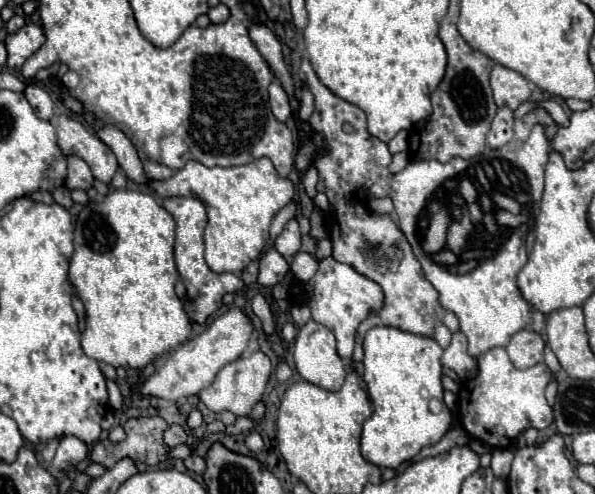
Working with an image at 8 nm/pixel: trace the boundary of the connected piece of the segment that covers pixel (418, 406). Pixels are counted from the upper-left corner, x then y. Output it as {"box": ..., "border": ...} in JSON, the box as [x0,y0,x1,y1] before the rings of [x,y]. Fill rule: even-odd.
{"box":[361,326,454,470],"border":[[[379,326],[365,334],[363,350],[363,380],[373,404],[373,416],[363,424],[361,454],[379,468],[395,470],[409,462],[423,446],[437,444],[447,430],[454,428],[441,386],[439,358],[443,348],[433,338]]]}

